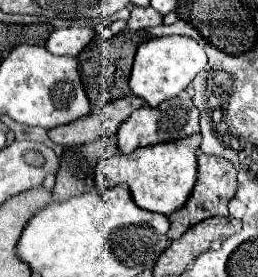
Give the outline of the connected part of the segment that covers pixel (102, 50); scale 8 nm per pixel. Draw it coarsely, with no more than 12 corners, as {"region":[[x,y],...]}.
{"region":[[148,32],[94,36],[78,54],[90,102],[130,94],[134,52]]}

